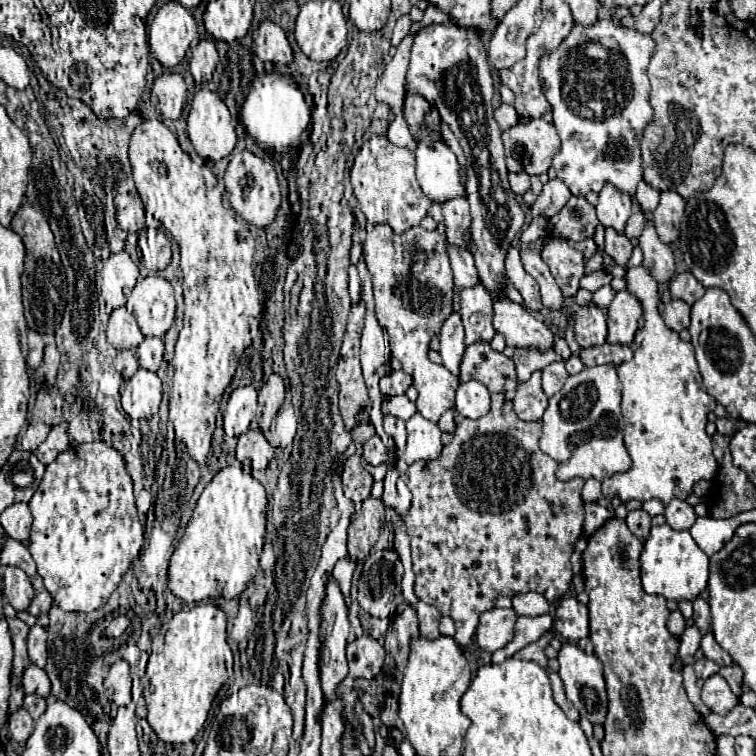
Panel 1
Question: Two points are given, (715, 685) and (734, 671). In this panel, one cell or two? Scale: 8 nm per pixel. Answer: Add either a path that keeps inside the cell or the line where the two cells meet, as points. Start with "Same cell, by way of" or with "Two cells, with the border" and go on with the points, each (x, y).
Two cells, with the border (719, 673), (727, 680), (727, 684), (731, 687), (733, 694), (740, 699)

